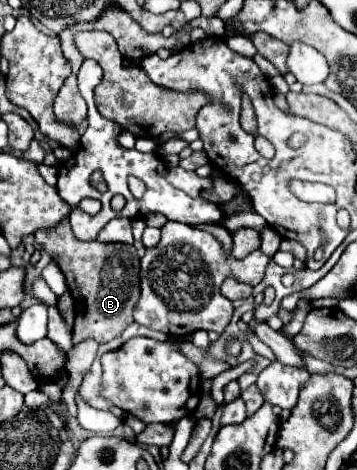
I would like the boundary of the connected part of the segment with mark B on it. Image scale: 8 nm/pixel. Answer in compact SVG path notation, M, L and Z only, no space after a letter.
M63 219L58 227L48 231L36 231L36 243L58 261L60 271L66 277L66 285L74 299L76 319L72 329L72 343L94 339L98 343L112 341L130 323L136 301L140 299L140 257L134 245L124 243L98 243L78 241L70 229L69 219Z

